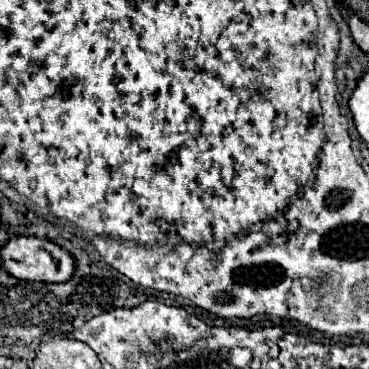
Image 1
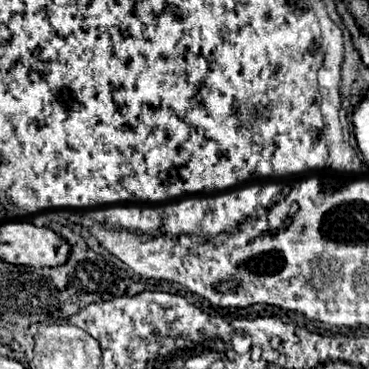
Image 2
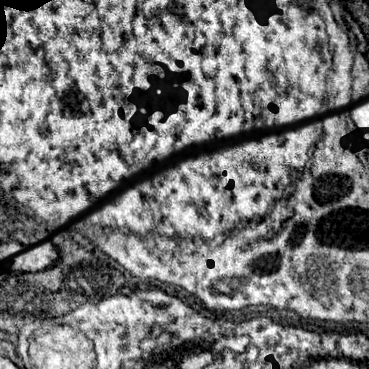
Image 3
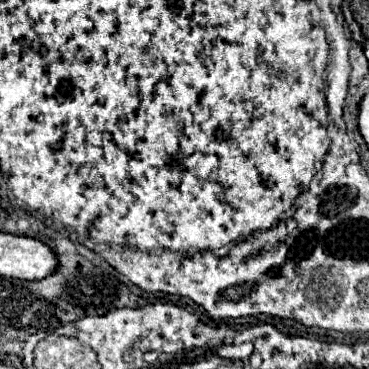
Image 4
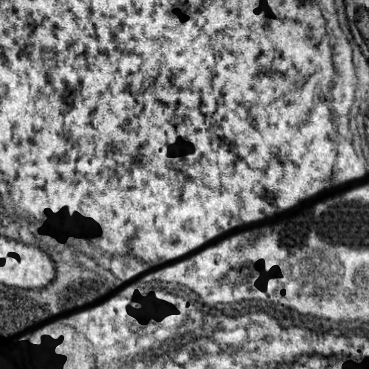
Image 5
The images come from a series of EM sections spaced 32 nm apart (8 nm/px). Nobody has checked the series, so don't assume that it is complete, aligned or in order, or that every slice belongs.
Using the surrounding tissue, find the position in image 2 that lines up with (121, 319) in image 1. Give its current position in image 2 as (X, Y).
(120, 307)

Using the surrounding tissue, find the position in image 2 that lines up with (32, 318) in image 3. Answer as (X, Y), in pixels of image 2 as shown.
(37, 316)

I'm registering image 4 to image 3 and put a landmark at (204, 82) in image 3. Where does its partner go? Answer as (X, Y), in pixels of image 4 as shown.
(198, 70)

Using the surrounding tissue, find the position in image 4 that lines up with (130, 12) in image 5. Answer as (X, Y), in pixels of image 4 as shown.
(128, 7)

